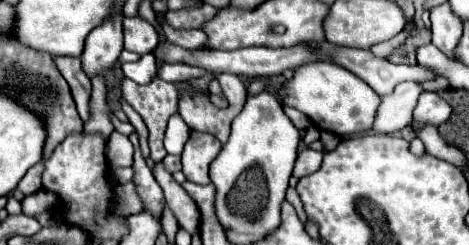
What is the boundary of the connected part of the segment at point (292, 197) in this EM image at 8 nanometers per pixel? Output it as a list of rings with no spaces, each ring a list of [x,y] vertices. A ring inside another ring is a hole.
[[[288,187],[288,191],[286,191],[286,201],[294,205],[294,209],[296,209],[296,213],[298,213],[298,219],[300,219],[302,223],[306,223],[306,213],[304,213],[304,209],[302,209],[300,197],[298,197],[298,193],[296,193],[294,187]]]

